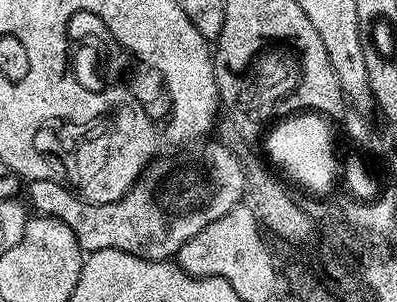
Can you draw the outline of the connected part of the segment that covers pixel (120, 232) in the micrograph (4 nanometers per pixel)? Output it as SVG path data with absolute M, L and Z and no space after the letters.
M206 144L202 148L202 153L198 156L198 164L158 164L162 162L152 162L146 167L145 172L138 177L138 181L128 189L116 202L108 202L107 204L91 204L82 199L81 196L70 191L65 184L57 184L55 180L36 180L29 185L30 200L34 203L33 211L44 216L54 216L58 220L64 222L64 226L68 226L68 230L72 230L72 234L76 234L78 245L82 248L83 253L89 254L99 252L100 250L124 250L133 256L139 256L145 260L170 260L177 257L178 251L184 246L184 242L188 242L188 238L196 238L196 234L200 234L200 230L204 230L204 226L208 226L212 222L216 222L216 218L224 218L224 214L228 214L228 210L239 207L243 203L246 195L246 168L243 161L238 161L238 156L230 148L225 148L222 144Z

